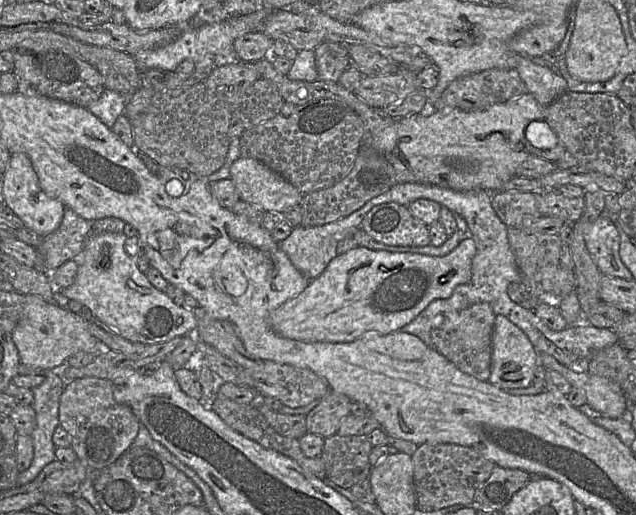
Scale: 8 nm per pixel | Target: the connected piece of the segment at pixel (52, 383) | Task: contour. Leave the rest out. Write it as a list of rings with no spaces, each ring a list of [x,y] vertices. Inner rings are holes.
[[[60,370],[45,371],[45,380],[32,388],[32,407],[36,413],[36,427],[32,433],[34,456],[30,467],[20,472],[17,487],[33,481],[55,457],[53,433],[59,424],[59,400],[66,384]]]

